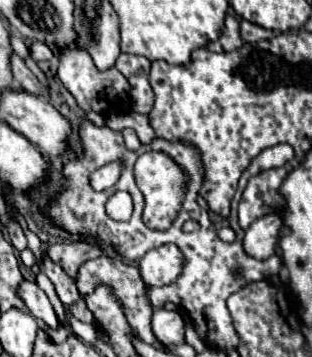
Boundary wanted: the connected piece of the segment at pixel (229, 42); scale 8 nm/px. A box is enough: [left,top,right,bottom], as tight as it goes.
[208,17,244,51]

